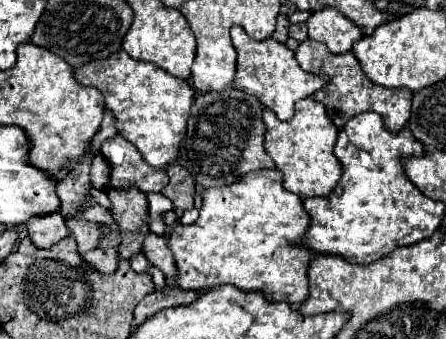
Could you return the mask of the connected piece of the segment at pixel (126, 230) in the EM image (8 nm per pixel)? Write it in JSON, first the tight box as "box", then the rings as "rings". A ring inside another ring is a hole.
{"box":[107,189,149,259],"rings":[[[139,189],[107,191],[111,201],[111,215],[119,227],[121,243],[117,247],[119,259],[129,259],[131,253],[141,251],[141,241],[149,233],[149,213],[147,213],[147,197]]]}

